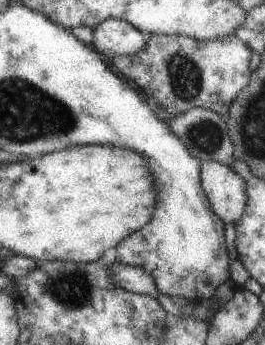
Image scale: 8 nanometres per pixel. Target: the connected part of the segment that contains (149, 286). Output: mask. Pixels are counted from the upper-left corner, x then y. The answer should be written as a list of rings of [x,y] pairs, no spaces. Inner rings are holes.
[[[116,261],[110,265],[110,274],[114,284],[125,291],[146,294],[152,298],[161,295],[151,274],[143,268],[128,266]]]

